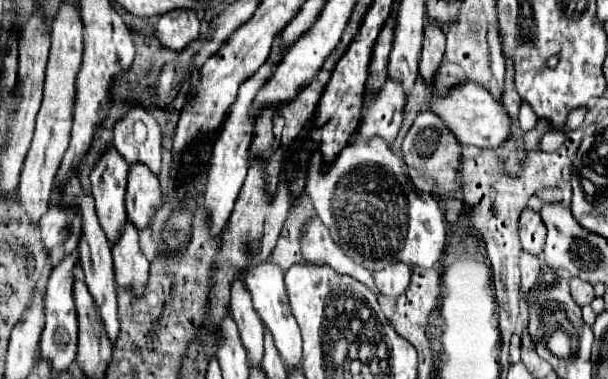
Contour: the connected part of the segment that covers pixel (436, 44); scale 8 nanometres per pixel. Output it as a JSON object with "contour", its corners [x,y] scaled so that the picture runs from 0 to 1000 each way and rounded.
{"contour":[[[701,45],[697,108],[694,108],[694,140],[691,140],[691,193],[701,219],[711,219],[711,198],[717,193],[717,177],[727,166],[730,113],[734,113],[730,82],[717,61],[707,61]]]}

